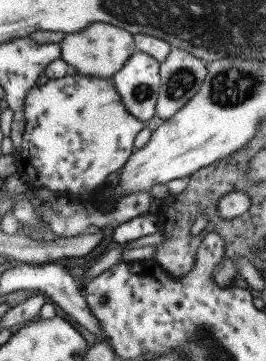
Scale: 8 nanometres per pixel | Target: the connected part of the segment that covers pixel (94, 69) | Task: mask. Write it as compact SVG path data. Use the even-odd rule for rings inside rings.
M91 23L83 31L65 34L60 41L60 59L81 76L94 76L109 79L127 62L136 51L133 36L123 28L107 25L107 23Z

